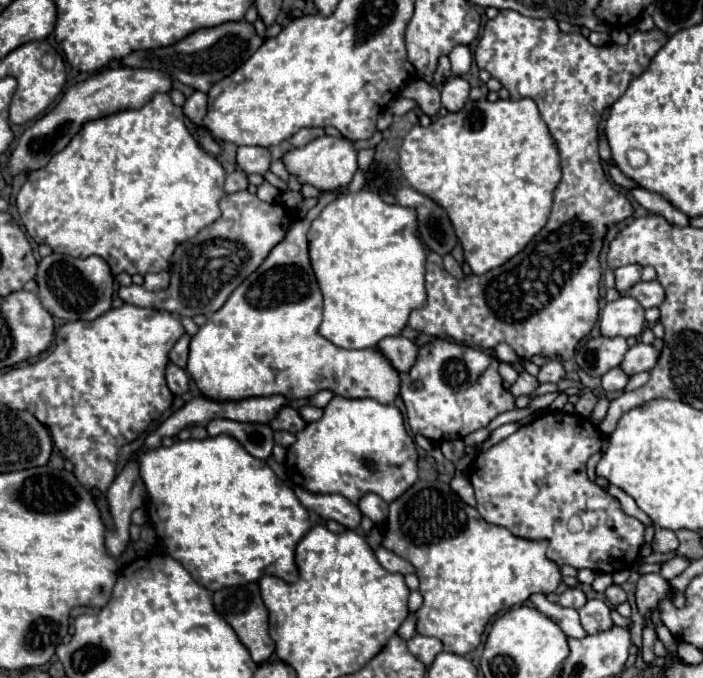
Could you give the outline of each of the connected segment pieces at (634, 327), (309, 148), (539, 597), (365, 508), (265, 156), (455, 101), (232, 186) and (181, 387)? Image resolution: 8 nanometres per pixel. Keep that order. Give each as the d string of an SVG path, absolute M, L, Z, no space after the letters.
M620 296L614 302L608 302L600 314L600 330L604 336L640 336L644 330L644 308L636 298Z
M320 136L310 144L306 144L304 148L296 148L284 154L282 160L288 172L298 176L302 184L312 184L324 192L350 184L354 172L358 170L358 150L354 148L354 142L348 138L336 138L336 136Z
M532 594L530 596L530 602L542 612L546 614L548 618L552 618L568 638L584 638L586 636L586 630L580 626L580 616L578 616L578 610L574 608L564 608L560 604L554 604L554 602L548 602L544 594Z
M364 494L358 502L358 508L364 516L368 516L374 524L384 524L388 516L388 504L378 494Z
M240 146L238 166L246 174L264 174L270 168L270 152L262 146Z
M450 76L444 84L442 84L442 106L448 112L456 112L462 110L466 100L469 99L470 85L464 78L460 76Z
M236 170L236 172L232 172L232 174L228 174L228 178L226 178L226 192L228 194L232 194L232 192L238 192L238 190L244 190L248 186L248 180L246 180L246 174L244 172L240 172L240 170Z
M168 364L168 368L166 368L166 382L168 382L168 388L170 388L170 392L172 394L184 394L186 390L188 390L188 382L190 382L190 378L188 378L188 374L186 374L186 370L182 370L182 368L178 368L176 364Z

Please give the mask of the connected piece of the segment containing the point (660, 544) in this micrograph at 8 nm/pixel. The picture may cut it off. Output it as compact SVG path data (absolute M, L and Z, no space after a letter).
M656 528L652 548L654 548L654 552L672 552L672 550L678 548L678 538L676 538L676 534L672 530Z

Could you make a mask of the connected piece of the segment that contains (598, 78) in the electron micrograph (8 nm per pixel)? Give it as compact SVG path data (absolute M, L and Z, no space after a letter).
M500 10L498 16L494 20L488 20L486 26L484 26L484 32L482 32L482 38L478 40L478 46L476 46L476 52L474 52L474 58L476 58L476 64L478 68L482 70L488 70L492 74L492 78L496 78L508 92L510 92L510 98L512 100L520 100L520 98L532 98L536 104L538 104L538 110L542 114L542 120L546 122L546 126L550 128L558 148L560 148L560 158L562 158L562 180L558 184L558 188L554 190L554 206L552 206L552 214L546 222L546 226L534 236L534 240L518 254L514 256L512 260L508 260L504 266L500 268L494 268L482 276L476 276L476 274L470 274L470 276L464 276L462 280L456 280L454 276L450 276L444 266L442 266L442 256L440 254L430 254L428 256L428 262L426 262L426 292L428 292L428 304L420 310L414 310L410 314L410 320L408 320L408 326L418 330L418 332L424 332L424 334L430 334L430 336L436 336L436 338L448 338L448 340L454 340L454 342L460 342L464 346L472 346L472 348L496 348L500 342L506 342L518 356L522 358L532 358L536 354L542 354L542 356L552 356L552 354L562 354L564 360L570 360L574 356L574 350L576 350L576 344L590 334L590 330L594 328L596 320L598 320L598 298L600 298L600 278L602 278L602 268L600 268L600 250L602 250L602 244L604 244L604 238L608 234L608 228L614 226L614 224L620 224L624 222L626 218L630 218L634 214L634 208L632 208L632 202L630 198L626 196L626 192L622 192L620 188L612 186L610 178L606 176L606 168L604 168L604 162L598 154L598 124L602 122L602 112L606 108L610 108L628 88L628 84L638 78L650 64L650 60L654 58L654 54L664 46L664 42L668 42L668 36L662 32L662 30L648 30L648 32L634 32L630 36L630 40L620 46L620 44L606 44L606 46L594 46L590 44L582 34L564 34L560 32L556 20L552 18L546 18L546 20L536 20L536 18L526 18L514 10Z

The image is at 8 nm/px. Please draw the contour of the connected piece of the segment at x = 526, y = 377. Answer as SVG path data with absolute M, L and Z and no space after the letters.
M522 372L522 374L518 376L518 380L510 386L510 392L512 392L514 396L520 396L520 394L532 394L538 386L540 386L540 382L538 382L532 374Z

